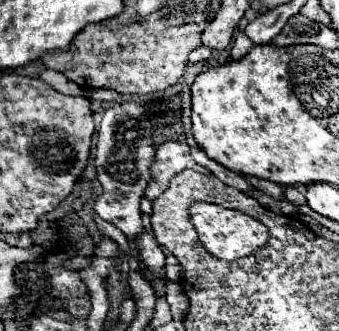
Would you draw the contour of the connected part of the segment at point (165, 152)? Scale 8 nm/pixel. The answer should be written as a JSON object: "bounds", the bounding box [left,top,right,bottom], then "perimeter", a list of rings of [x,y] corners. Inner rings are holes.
{"bounds":[146,141,208,199],"perimeter":[[[166,141],[158,147],[156,157],[150,165],[150,173],[152,173],[152,181],[146,187],[146,197],[148,199],[156,199],[166,185],[170,183],[170,179],[174,175],[178,175],[184,169],[196,169],[196,171],[208,171],[206,167],[198,165],[192,155],[190,155],[190,145],[188,143],[180,143],[180,141]]]}

